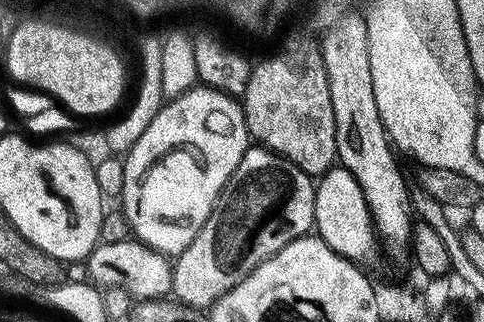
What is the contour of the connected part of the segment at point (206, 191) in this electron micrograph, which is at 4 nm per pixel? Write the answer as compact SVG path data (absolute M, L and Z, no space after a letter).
M195 85L180 97L163 102L148 129L140 133L140 141L136 141L136 145L132 145L124 155L120 210L126 216L133 238L167 257L176 257L188 249L204 221L208 221L222 186L228 177L232 177L236 165L240 165L240 157L244 157L251 143L241 102L216 88Z

